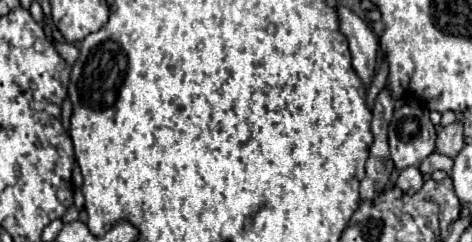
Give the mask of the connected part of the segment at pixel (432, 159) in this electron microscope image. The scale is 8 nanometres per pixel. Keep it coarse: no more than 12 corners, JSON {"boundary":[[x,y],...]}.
{"boundary":[[432,152],[422,164],[422,174],[452,170],[452,158]]}

